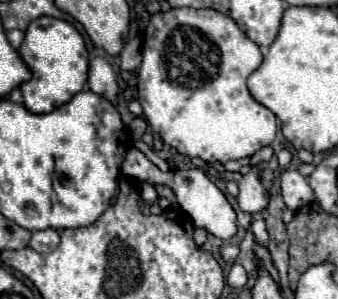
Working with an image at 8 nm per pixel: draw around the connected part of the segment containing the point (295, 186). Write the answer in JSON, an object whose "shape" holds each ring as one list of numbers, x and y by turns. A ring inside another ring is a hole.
{"shape":[[286,169,282,173,282,197,288,209,296,211,314,201,314,193,308,181,294,169]]}

